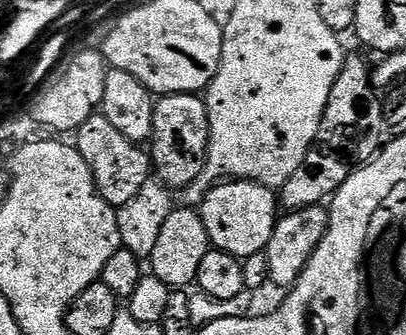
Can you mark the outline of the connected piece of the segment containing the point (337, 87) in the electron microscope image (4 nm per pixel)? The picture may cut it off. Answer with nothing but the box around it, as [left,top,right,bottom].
[281,55,383,211]

